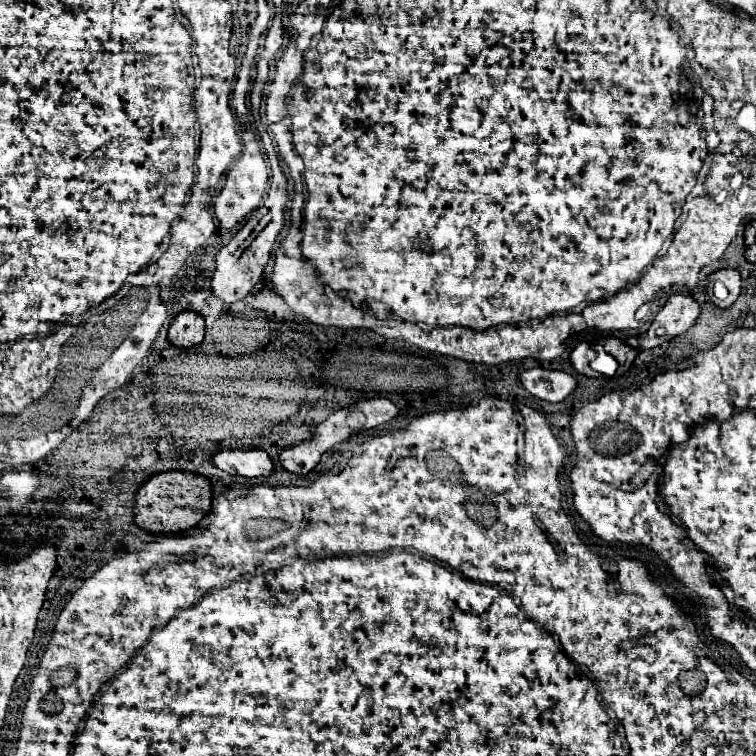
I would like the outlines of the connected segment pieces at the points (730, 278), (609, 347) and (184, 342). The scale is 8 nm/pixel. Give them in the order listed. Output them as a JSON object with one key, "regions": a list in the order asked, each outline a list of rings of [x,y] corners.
{"regions":[[[[723,268],[723,270],[717,270],[709,276],[709,296],[711,296],[711,282],[723,282],[729,290],[729,298],[727,300],[719,300],[713,296],[713,304],[719,306],[719,308],[729,308],[737,298],[739,298],[739,292],[741,292],[741,274],[739,270],[733,270],[733,268]]],[[[607,336],[605,338],[605,352],[613,354],[619,360],[619,368],[617,368],[617,376],[625,374],[631,366],[631,362],[637,356],[637,348],[631,348],[629,344],[625,344],[623,340],[615,338],[615,336]]],[[[193,310],[179,312],[169,328],[169,340],[179,348],[199,344],[203,336],[205,336],[205,318]]]]}

